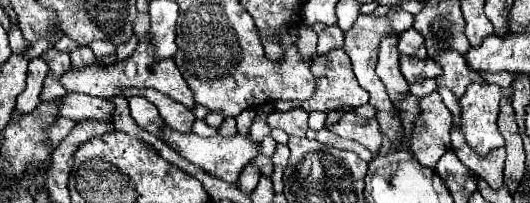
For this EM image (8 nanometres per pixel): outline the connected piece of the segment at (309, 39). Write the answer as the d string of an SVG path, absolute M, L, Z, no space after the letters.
M300 25L298 29L298 53L302 59L314 59L316 57L316 43L318 43L318 35L310 25Z

